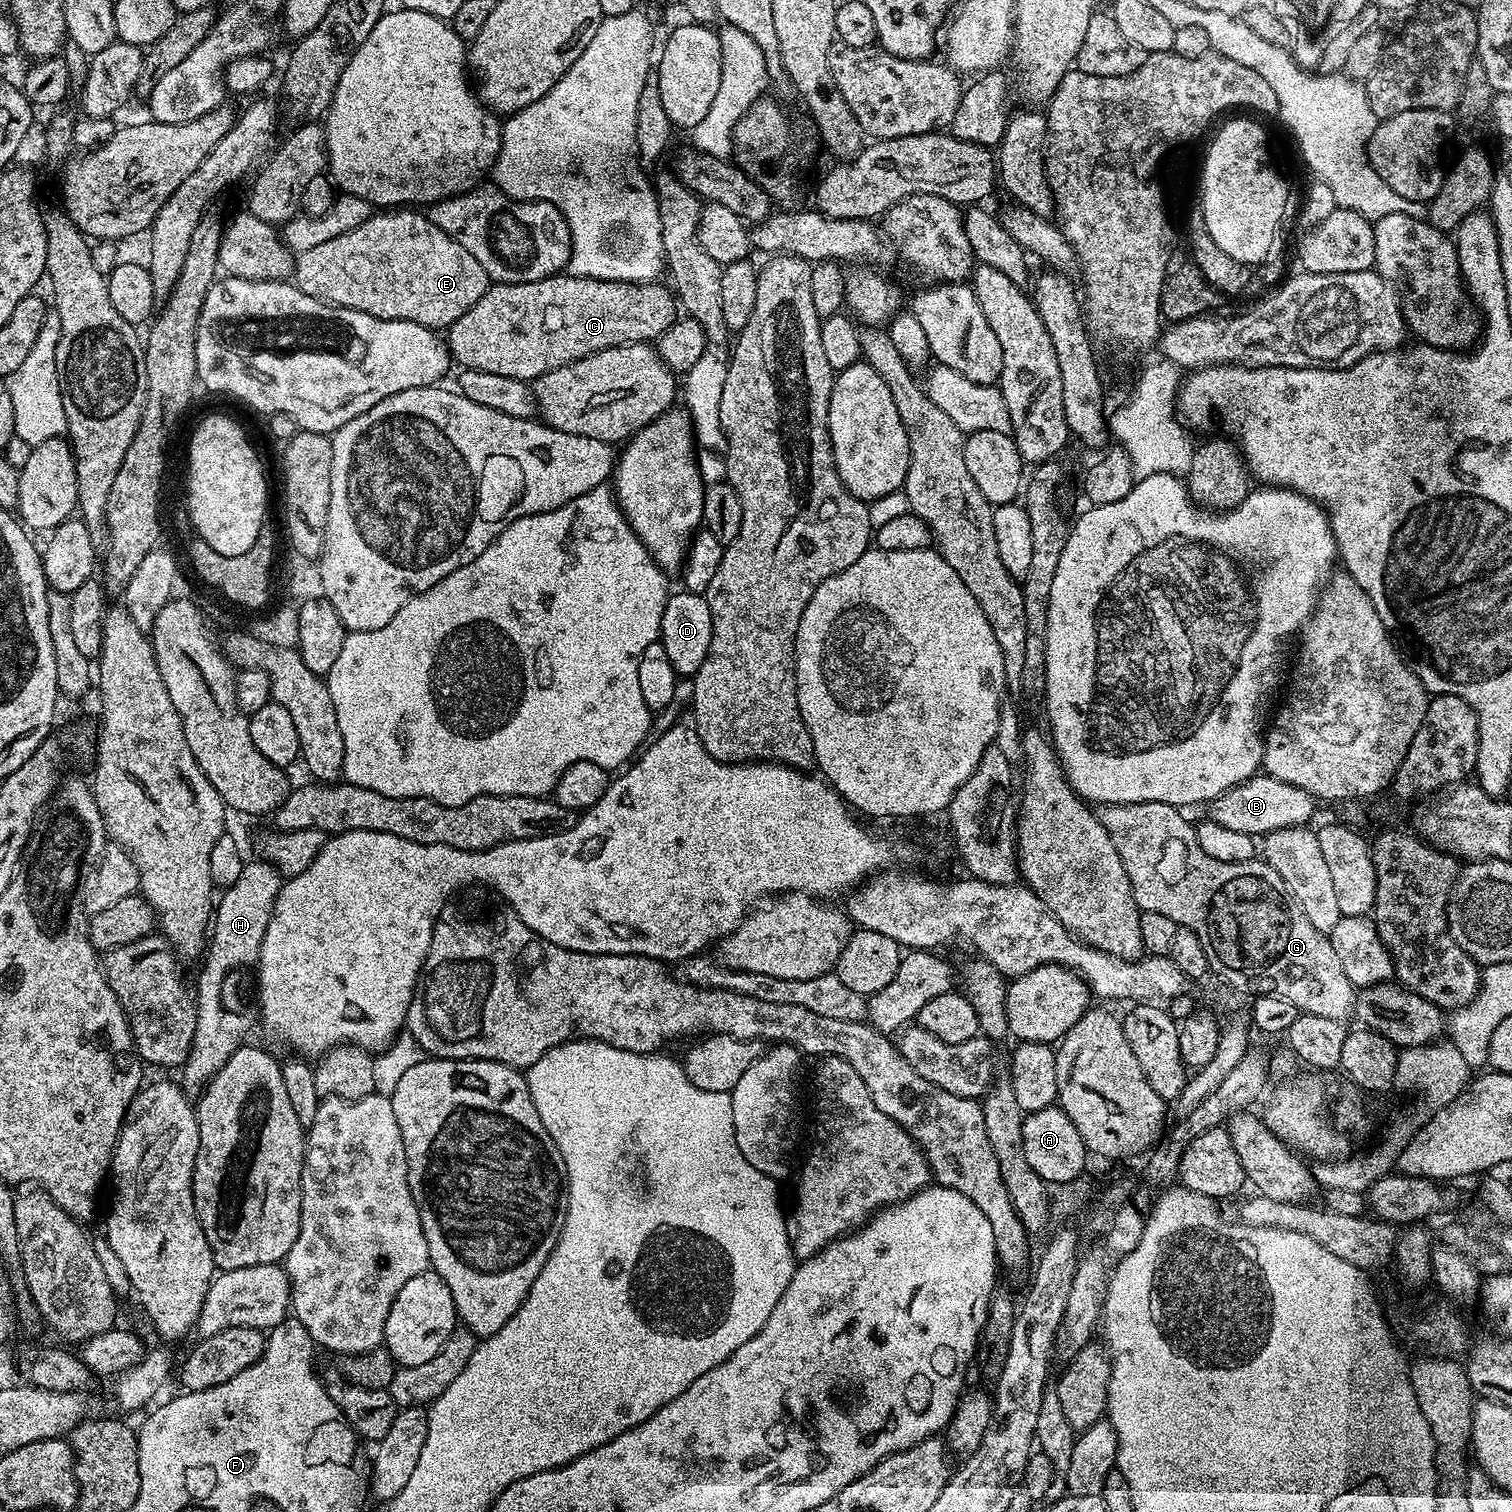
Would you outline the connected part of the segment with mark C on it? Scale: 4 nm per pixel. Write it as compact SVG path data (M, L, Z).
M553 274L542 278L538 282L522 282L521 284L498 284L493 283L484 294L457 321L446 328L446 343L453 361L456 360L464 368L477 368L486 370L490 374L502 374L515 380L531 382L546 374L550 370L558 370L558 366L566 366L575 360L581 360L592 356L595 352L610 350L614 346L626 346L627 344L643 344L659 340L661 334L672 327L678 319L678 300L671 287L663 288L660 282L645 282L643 284L631 284L630 282L618 282L617 280L595 280L594 278L582 278L567 274Z

